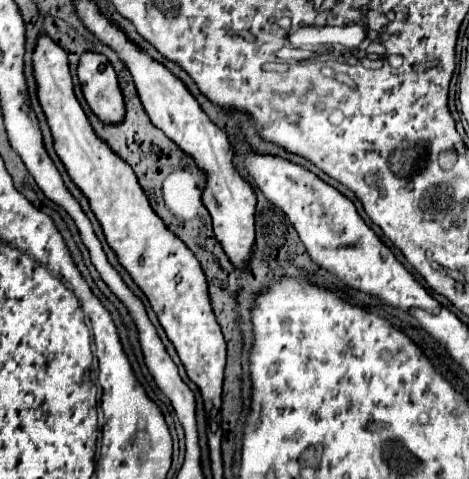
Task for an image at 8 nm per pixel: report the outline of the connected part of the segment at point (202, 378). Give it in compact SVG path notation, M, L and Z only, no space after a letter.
M40 36L32 62L38 82L38 100L48 118L56 154L64 162L74 184L90 200L90 206L104 228L104 236L120 264L148 296L152 310L164 326L170 342L176 346L186 374L200 388L204 402L220 402L226 340L216 322L208 296L208 282L200 262L196 262L196 256L186 248L186 244L178 240L178 236L174 236L164 220L160 220L152 210L130 164L110 152L108 144L94 134L94 128L74 94L66 52L48 36Z

